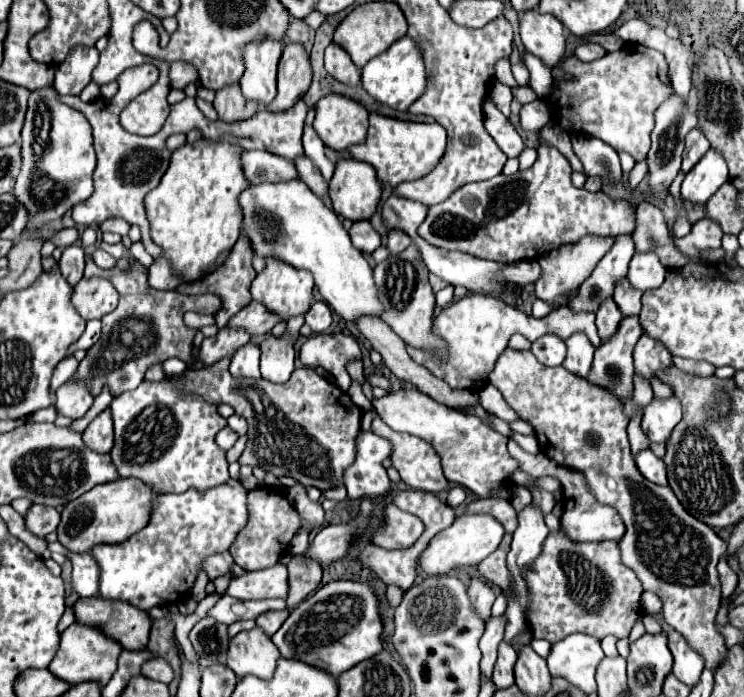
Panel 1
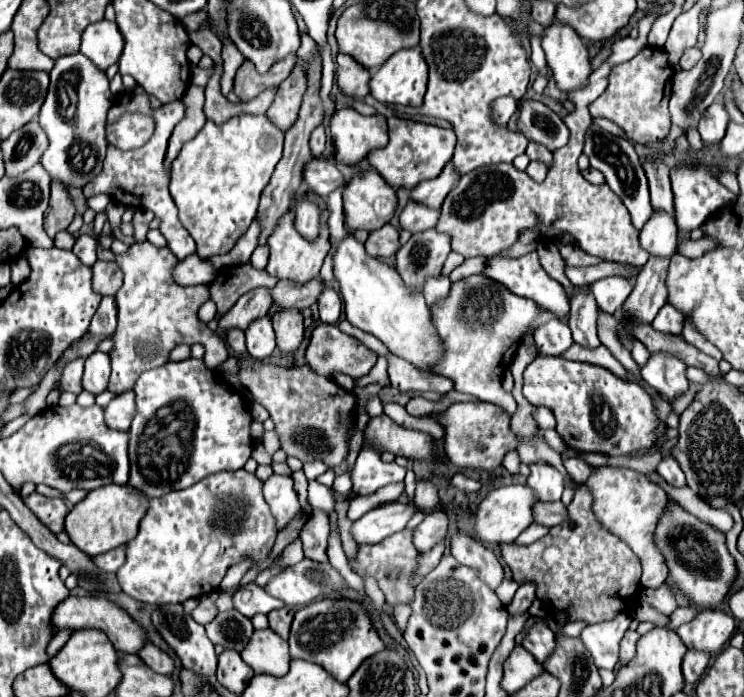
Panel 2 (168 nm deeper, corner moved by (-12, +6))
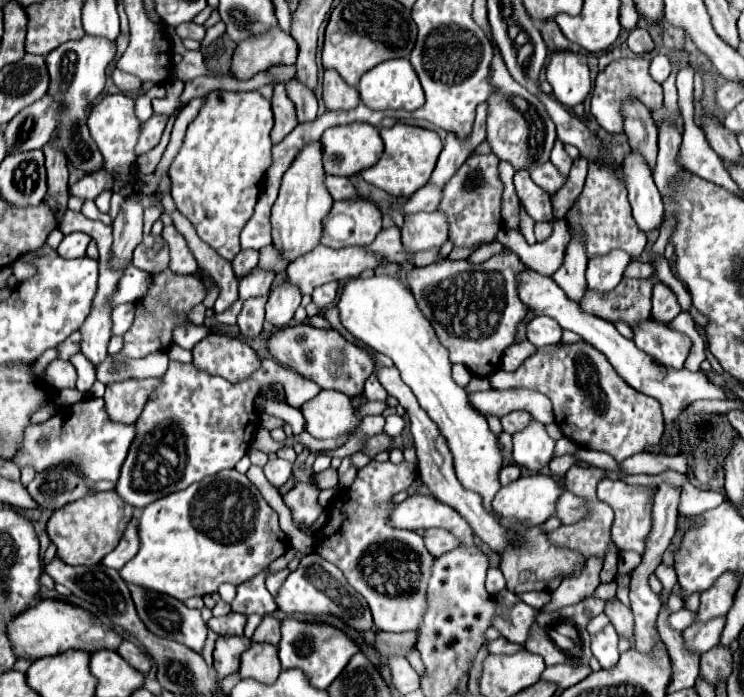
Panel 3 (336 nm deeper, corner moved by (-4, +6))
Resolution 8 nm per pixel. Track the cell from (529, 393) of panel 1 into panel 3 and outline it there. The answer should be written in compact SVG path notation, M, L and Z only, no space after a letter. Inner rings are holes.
M586 342L540 348L538 354L530 356L516 372L508 374L504 370L499 370L489 377L489 382L491 387L496 390L528 388L528 390L542 392L544 396L548 396L552 400L556 424L560 426L562 434L568 440L576 442L582 448L608 452L616 462L622 462L628 456L634 456L638 452L650 450L652 446L656 446L660 442L662 432L664 432L664 418L662 418L660 402L646 394L640 394L638 390L632 390L632 386L628 386L616 374L616 370L612 370L612 364L594 346L588 346Z

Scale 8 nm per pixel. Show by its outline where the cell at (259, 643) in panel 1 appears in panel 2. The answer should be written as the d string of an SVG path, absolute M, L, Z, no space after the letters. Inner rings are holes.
M270 628L256 630L248 646L242 650L242 660L254 670L254 674L284 676L290 664L288 642Z

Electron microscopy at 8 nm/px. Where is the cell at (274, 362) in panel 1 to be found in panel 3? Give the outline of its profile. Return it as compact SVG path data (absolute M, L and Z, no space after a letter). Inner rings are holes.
M284 282L278 284L268 296L266 320L274 324L278 330L286 328L292 322L294 312L300 306L300 300L302 296L298 290L292 290L292 286L284 286Z

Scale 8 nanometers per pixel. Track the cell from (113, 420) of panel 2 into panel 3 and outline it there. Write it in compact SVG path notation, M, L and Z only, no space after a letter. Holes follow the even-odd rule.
M158 378L150 380L122 380L106 386L104 402L106 412L112 418L112 422L120 424L134 424L140 416L140 410L144 408L144 402L148 400L148 394L152 392L152 386L156 386Z

